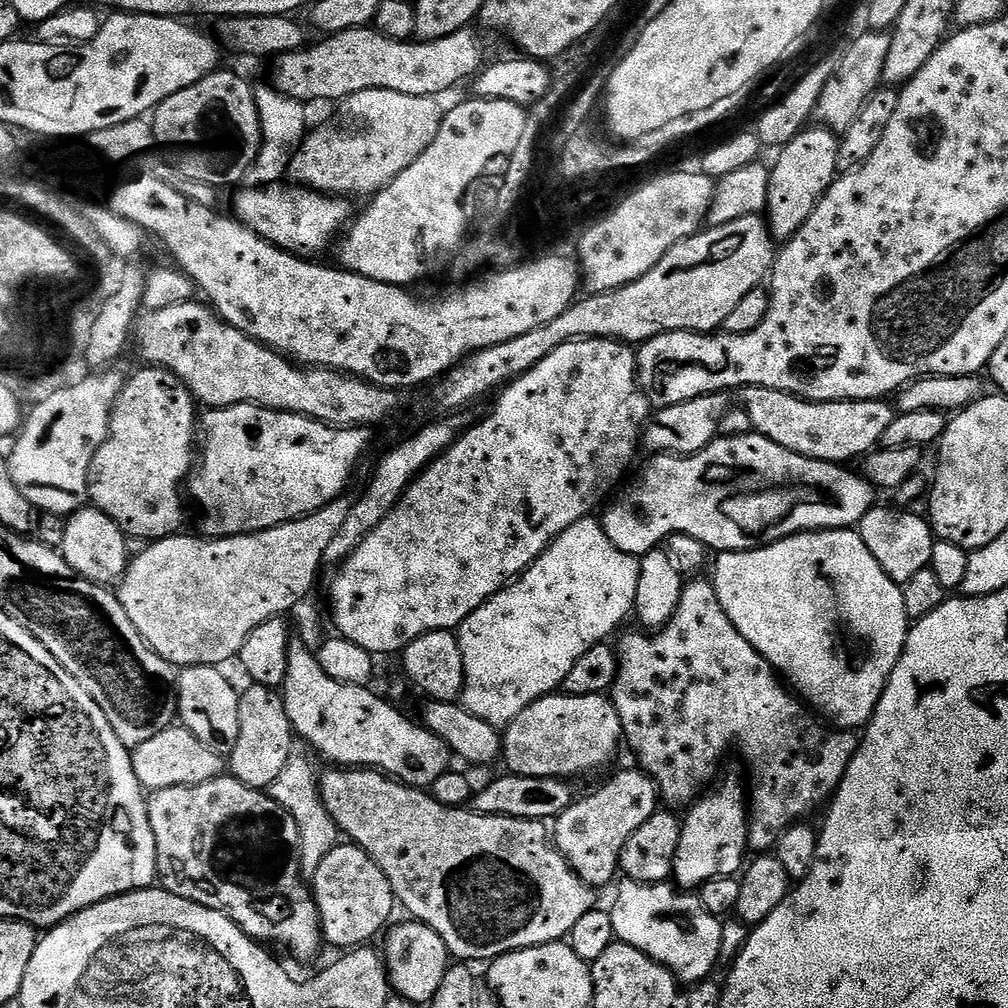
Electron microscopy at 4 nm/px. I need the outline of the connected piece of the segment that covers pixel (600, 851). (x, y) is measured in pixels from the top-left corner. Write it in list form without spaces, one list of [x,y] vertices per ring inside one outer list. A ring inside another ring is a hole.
[[[639,770],[620,772],[597,792],[577,799],[554,821],[554,843],[572,872],[594,890],[604,888],[620,872],[620,855],[630,842],[630,834],[658,810],[656,784]]]

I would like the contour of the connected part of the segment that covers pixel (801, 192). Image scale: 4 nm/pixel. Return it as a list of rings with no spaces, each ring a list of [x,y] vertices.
[[[809,126],[798,133],[789,144],[779,149],[776,165],[771,165],[770,190],[768,191],[768,207],[766,223],[773,241],[787,242],[814,214],[814,206],[826,194],[826,190],[838,175],[837,133],[823,126]]]

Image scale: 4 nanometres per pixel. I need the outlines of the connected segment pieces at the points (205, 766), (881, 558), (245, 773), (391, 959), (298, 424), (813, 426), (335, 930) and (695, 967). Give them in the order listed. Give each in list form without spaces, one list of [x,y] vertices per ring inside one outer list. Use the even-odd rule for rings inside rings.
[[[173,726],[154,734],[132,752],[134,774],[149,793],[166,790],[170,786],[198,786],[202,782],[217,780],[226,772],[225,757],[219,756],[206,742],[198,742],[189,728]]]
[[[875,506],[862,518],[858,531],[862,542],[866,542],[866,550],[874,554],[878,566],[886,570],[889,578],[898,585],[910,582],[918,570],[929,567],[933,563],[934,533],[932,525],[923,515],[915,516],[912,510],[901,510],[899,507],[881,508]]]
[[[252,684],[240,692],[238,702],[238,742],[230,757],[230,774],[247,788],[271,789],[273,782],[286,767],[286,758],[294,755],[294,733],[286,714],[284,697],[277,689]]]
[[[411,918],[405,921],[405,924],[393,923],[383,937],[382,955],[384,967],[388,969],[388,983],[395,995],[418,1006],[427,1006],[434,994],[438,994],[438,986],[442,986],[442,978],[450,966],[450,953],[446,942],[442,942],[442,938],[430,930],[430,926]]]
[[[235,404],[229,408],[205,411],[198,463],[186,481],[186,492],[191,503],[193,500],[200,507],[199,535],[221,540],[223,536],[249,536],[265,532],[274,526],[299,520],[301,516],[308,516],[341,499],[356,463],[363,458],[372,440],[372,432],[373,429],[368,426],[333,426],[293,412],[261,408],[259,404]]]
[[[773,388],[743,389],[742,408],[748,412],[750,422],[759,435],[778,442],[791,452],[815,460],[829,460],[843,465],[846,460],[859,461],[880,444],[882,434],[896,421],[897,411],[887,399],[835,400],[817,404],[814,400],[801,400],[789,392]]]
[[[337,843],[311,876],[310,887],[316,897],[320,935],[325,945],[333,944],[340,948],[336,950],[351,950],[372,942],[376,935],[379,937],[389,927],[392,911],[398,908],[397,898],[386,874],[382,874],[375,860],[370,859],[358,845]]]
[[[624,878],[619,884],[620,893],[610,905],[616,940],[634,946],[634,950],[642,950],[642,954],[670,969],[681,985],[695,986],[709,979],[716,964],[721,963],[724,929],[721,917],[710,914],[702,906],[699,895],[689,894],[668,882],[639,884]]]

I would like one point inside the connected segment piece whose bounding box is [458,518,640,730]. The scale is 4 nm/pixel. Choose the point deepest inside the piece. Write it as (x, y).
(518, 647)

